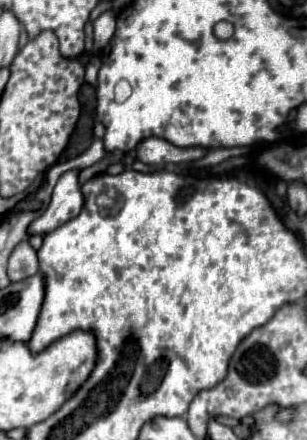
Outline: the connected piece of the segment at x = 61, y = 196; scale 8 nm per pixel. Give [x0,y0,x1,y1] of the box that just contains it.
[28,171,84,237]

